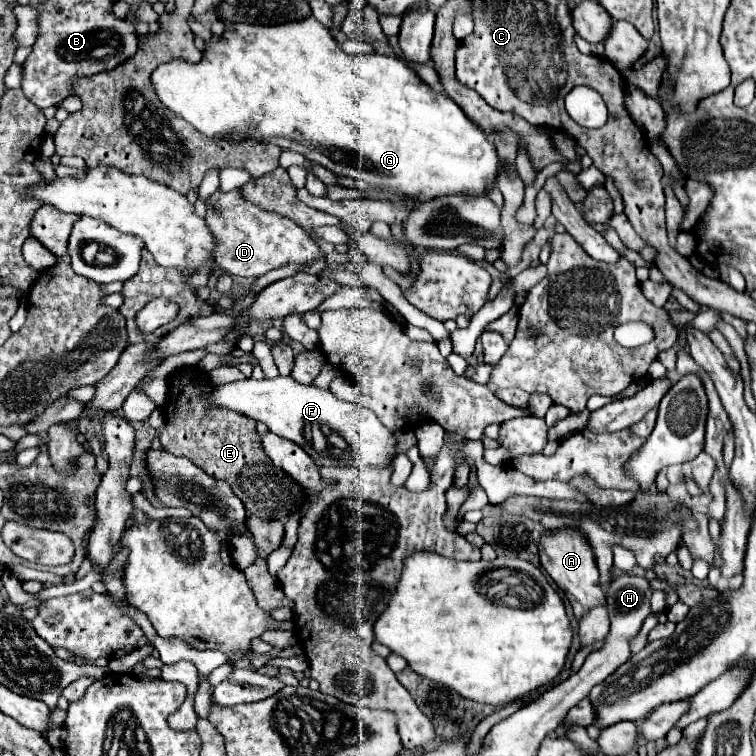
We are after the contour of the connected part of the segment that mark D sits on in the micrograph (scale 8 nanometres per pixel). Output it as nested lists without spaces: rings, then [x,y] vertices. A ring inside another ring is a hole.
[[[238,189],[230,193],[216,191],[210,197],[206,223],[216,239],[216,249],[214,249],[216,267],[230,275],[260,277],[272,269],[280,269],[290,263],[296,265],[312,265],[316,261],[328,263],[326,253],[320,249],[320,245],[310,237],[306,229],[302,229],[292,219],[286,219],[276,213],[268,213],[244,201]]]

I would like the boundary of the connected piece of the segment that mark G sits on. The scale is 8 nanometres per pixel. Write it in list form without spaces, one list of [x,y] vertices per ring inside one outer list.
[[[308,15],[308,19],[300,19],[296,23],[280,23],[280,25],[232,23],[232,25],[228,25],[228,37],[222,35],[222,39],[212,37],[210,41],[206,41],[202,59],[198,63],[188,63],[186,59],[172,59],[172,61],[156,67],[150,75],[150,79],[152,79],[154,91],[160,97],[160,101],[170,111],[174,111],[182,119],[186,119],[194,129],[204,133],[206,137],[228,139],[230,143],[240,143],[240,139],[256,139],[260,143],[272,143],[272,145],[278,145],[280,149],[302,153],[308,161],[322,165],[336,175],[352,177],[356,181],[364,181],[378,189],[390,189],[390,191],[398,191],[402,195],[414,195],[414,197],[418,197],[418,201],[428,201],[434,197],[456,195],[456,193],[484,195],[486,187],[490,185],[490,177],[494,177],[498,171],[498,155],[496,155],[494,145],[488,141],[488,137],[482,133],[482,129],[478,129],[472,121],[466,119],[462,109],[452,99],[434,93],[422,79],[416,79],[416,73],[412,73],[412,69],[408,69],[408,65],[404,61],[400,61],[392,55],[390,57],[378,55],[378,53],[350,55],[350,53],[342,51],[338,47],[336,39],[332,37],[332,33],[320,21],[316,21],[314,15]]]

